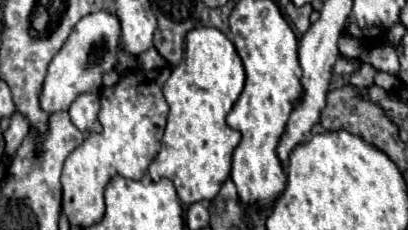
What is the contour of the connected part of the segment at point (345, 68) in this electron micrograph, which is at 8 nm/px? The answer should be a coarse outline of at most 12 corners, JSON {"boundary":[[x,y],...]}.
{"boundary":[[340,58],[334,74],[352,74],[360,68],[360,60]]}

